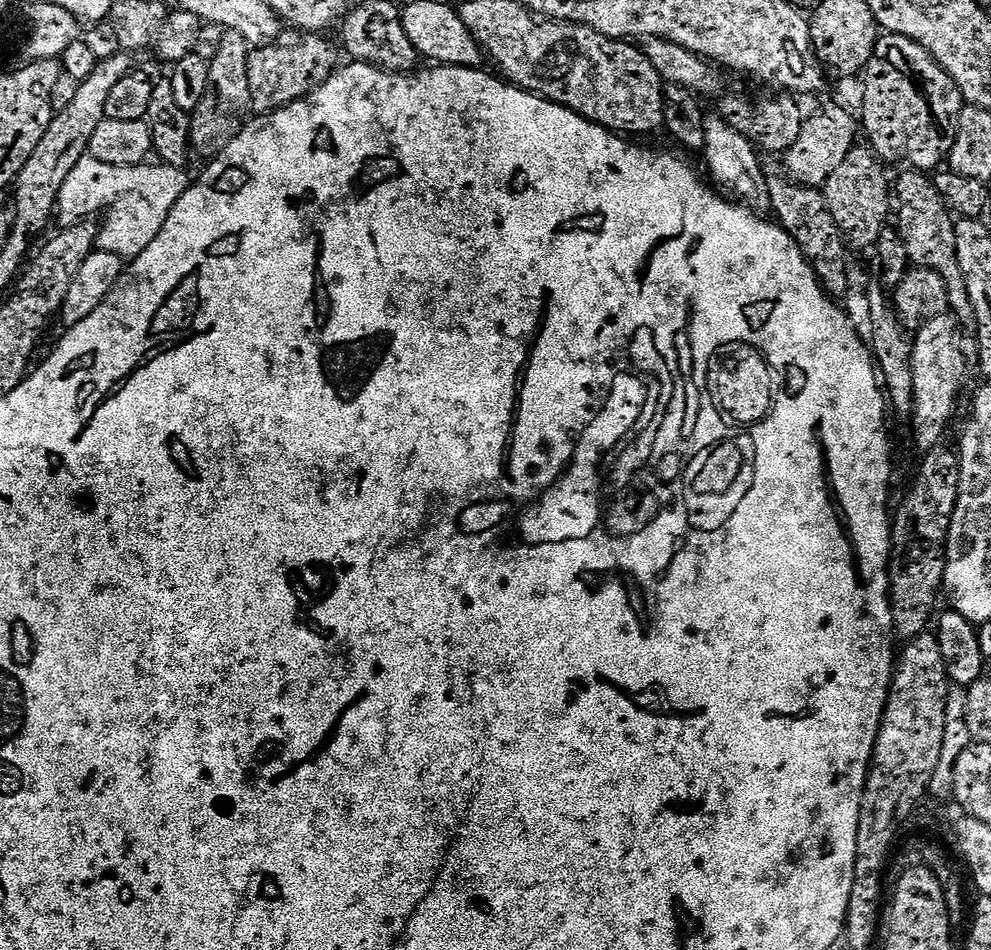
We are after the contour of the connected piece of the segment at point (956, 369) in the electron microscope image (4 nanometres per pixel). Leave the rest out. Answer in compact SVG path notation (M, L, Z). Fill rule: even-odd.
M945 314L930 318L919 325L912 341L912 377L914 394L912 395L912 432L916 435L916 444L921 453L928 452L945 439L944 431L956 412L956 399L960 396L960 387L968 376L968 340L964 337L961 321L955 315Z

